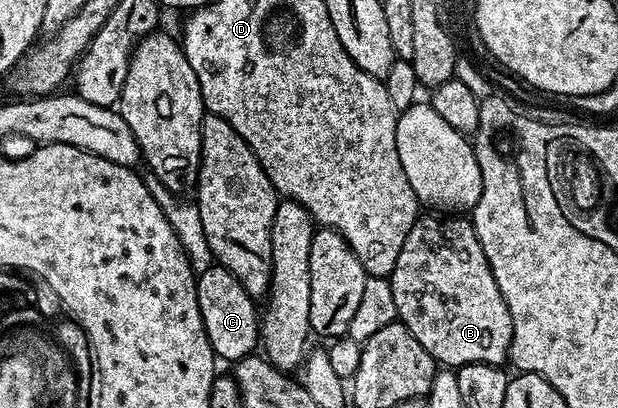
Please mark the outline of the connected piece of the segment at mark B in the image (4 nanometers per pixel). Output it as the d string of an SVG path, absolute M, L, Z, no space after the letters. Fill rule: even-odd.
M437 214L418 215L417 221L411 226L407 234L407 242L403 242L403 250L399 250L399 258L395 262L395 270L392 276L388 277L391 290L394 292L395 310L397 311L396 319L415 334L419 346L431 354L438 365L448 366L456 370L462 364L496 364L504 365L509 360L509 347L513 338L513 319L511 310L507 310L507 302L503 300L503 294L499 292L499 286L495 282L495 274L491 274L491 266L487 262L487 254L483 254L483 246L479 246L479 238L475 234L472 223L465 220L440 220Z

